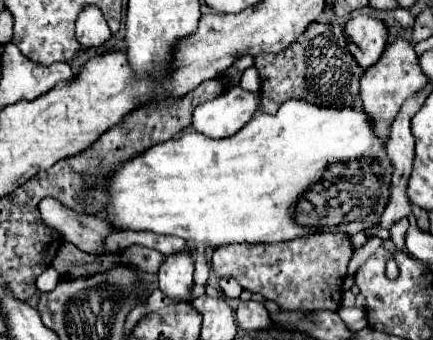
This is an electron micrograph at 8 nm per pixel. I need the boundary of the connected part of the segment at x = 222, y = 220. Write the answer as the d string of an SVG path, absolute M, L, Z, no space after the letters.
M289 99L287 103L283 103L277 111L277 115L263 115L259 109L255 111L253 119L235 135L225 137L225 139L211 139L205 137L201 133L183 133L181 139L169 139L161 145L155 145L151 149L147 149L145 153L141 153L139 157L127 161L125 165L121 165L121 169L117 169L109 181L109 193L111 193L111 207L109 207L109 221L115 229L133 229L133 231L153 231L159 235L177 235L183 239L193 239L197 243L197 251L191 253L195 259L195 277L193 281L197 285L205 285L209 279L209 263L205 257L205 245L211 243L213 249L217 249L219 245L225 243L279 243L279 241L289 241L295 239L295 235L303 237L307 235L307 227L295 227L295 223L291 223L291 215L287 215L287 211L291 211L291 203L295 203L295 199L299 199L299 191L307 191L307 187L311 187L311 183L315 183L315 179L319 179L319 175L323 175L323 171L327 171L327 167L331 167L331 163L347 163L347 159L375 159L375 163L389 163L387 159L387 151L385 151L385 141L379 139L373 131L373 119L361 109L355 107L319 107L315 103L303 103L303 99Z

